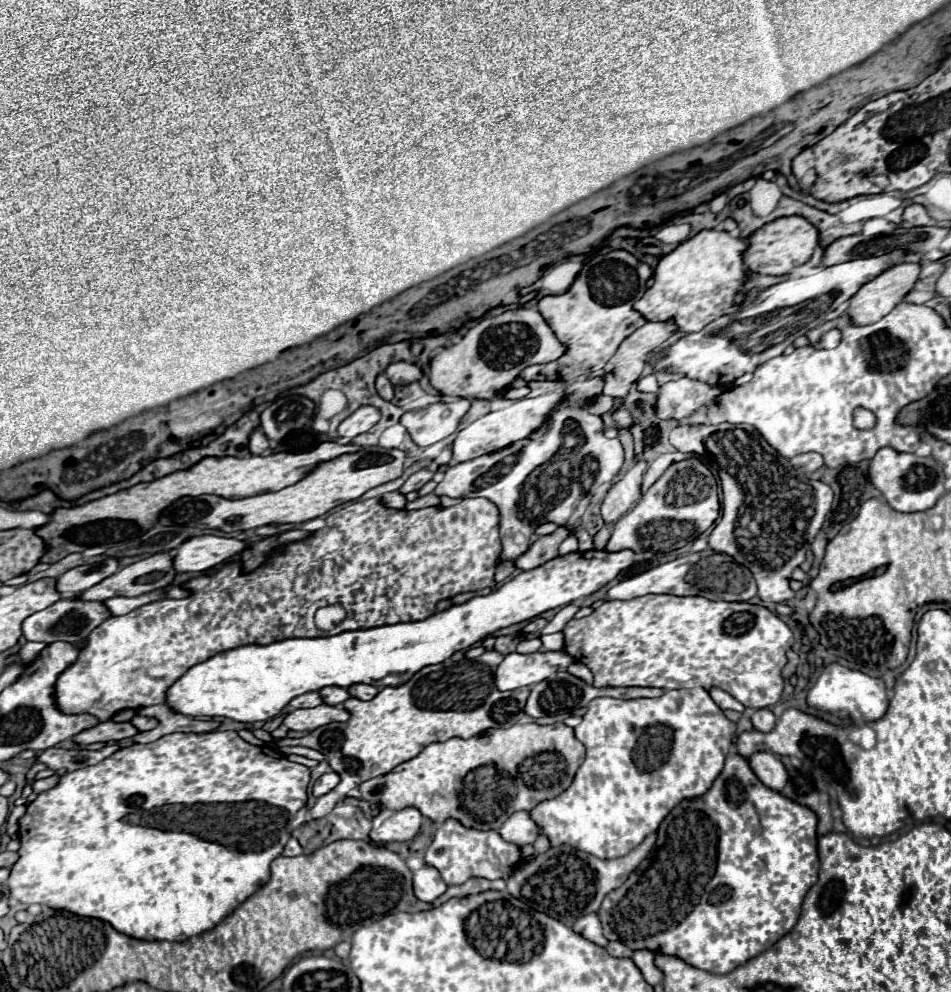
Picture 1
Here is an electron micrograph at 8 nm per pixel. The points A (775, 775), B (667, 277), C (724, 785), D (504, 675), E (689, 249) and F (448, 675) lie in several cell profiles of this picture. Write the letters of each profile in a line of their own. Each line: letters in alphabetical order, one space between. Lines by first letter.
A
B E
C
D
F

